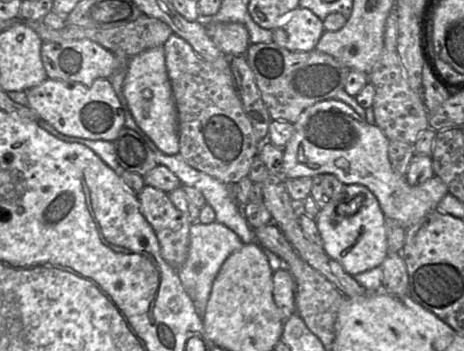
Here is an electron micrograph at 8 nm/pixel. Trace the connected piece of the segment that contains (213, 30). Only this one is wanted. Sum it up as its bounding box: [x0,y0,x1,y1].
[205,23,250,57]

